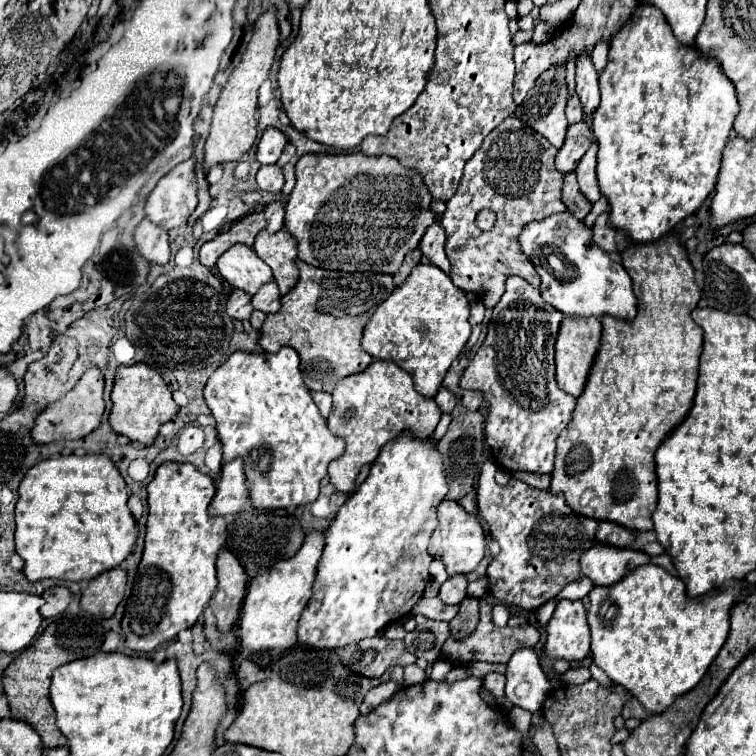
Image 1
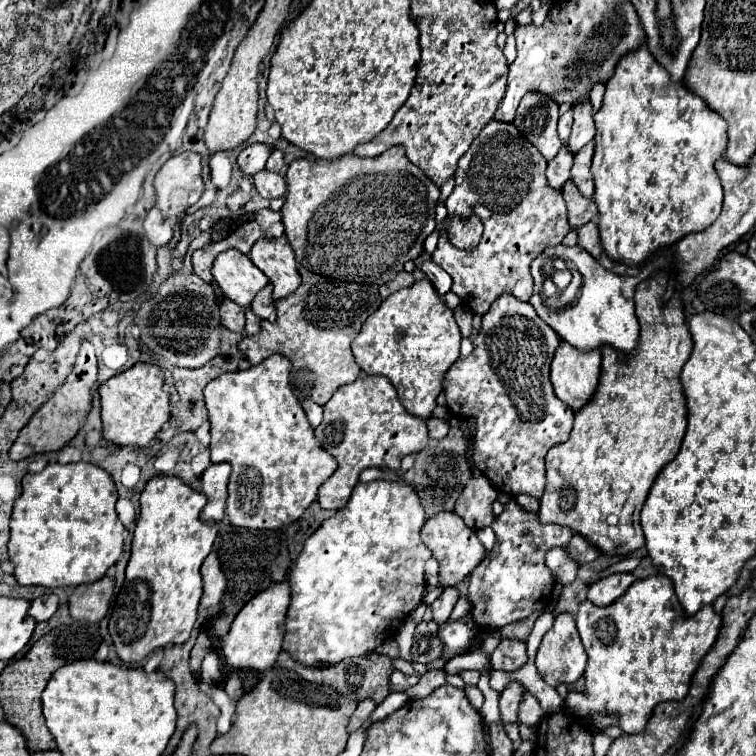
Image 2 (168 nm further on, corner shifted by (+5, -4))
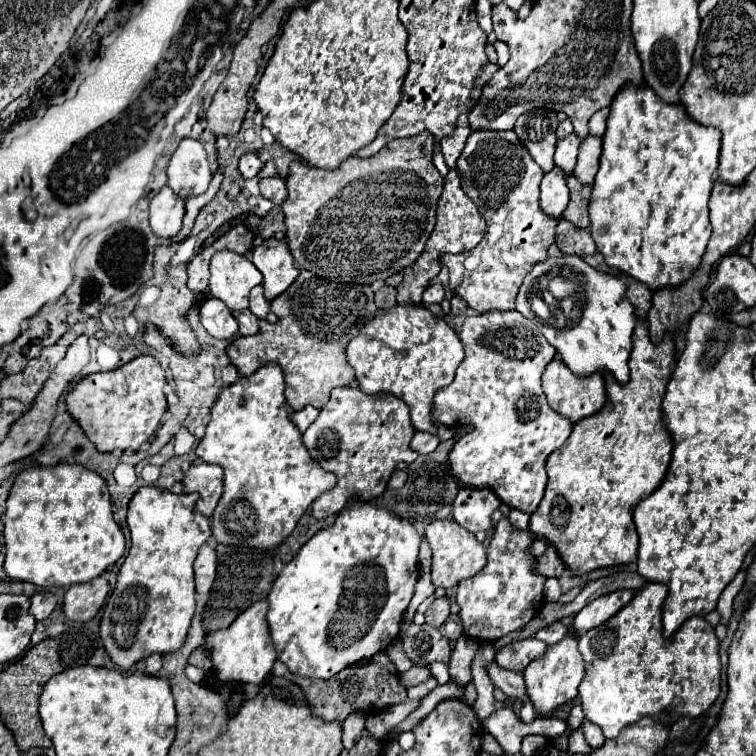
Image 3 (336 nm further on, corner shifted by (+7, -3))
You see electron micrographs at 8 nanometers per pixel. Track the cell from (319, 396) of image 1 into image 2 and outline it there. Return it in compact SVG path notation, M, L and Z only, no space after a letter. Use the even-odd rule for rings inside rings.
M303 400L303 402L301 402L301 408L305 410L305 414L307 414L307 418L309 418L309 424L311 424L313 428L317 428L317 426L321 424L321 418L323 418L323 408L321 408L319 404L311 402L311 400Z

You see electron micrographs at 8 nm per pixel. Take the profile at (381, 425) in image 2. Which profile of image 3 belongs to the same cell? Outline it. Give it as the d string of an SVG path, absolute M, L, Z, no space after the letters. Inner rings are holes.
M355 385L335 387L315 423L303 433L303 443L315 461L337 475L335 487L313 501L311 515L315 519L337 515L353 493L367 501L381 495L397 463L411 463L417 459L419 453L409 447L413 435L415 427L409 419L409 409L395 395L365 395L365 391Z

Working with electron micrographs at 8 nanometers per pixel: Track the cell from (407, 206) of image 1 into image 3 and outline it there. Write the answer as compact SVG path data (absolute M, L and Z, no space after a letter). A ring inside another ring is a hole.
M421 133L409 139L395 139L369 159L353 155L333 171L293 161L287 175L289 195L281 209L287 225L287 245L297 267L329 281L371 285L377 279L387 279L413 265L435 227L437 201L443 191L443 179L431 161L431 151L433 137Z

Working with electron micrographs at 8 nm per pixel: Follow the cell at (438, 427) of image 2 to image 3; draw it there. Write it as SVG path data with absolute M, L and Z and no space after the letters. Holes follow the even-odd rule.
M417 431L415 437L411 439L411 447L417 453L431 453L437 449L439 443L441 443L441 439L435 433L425 433L425 431Z

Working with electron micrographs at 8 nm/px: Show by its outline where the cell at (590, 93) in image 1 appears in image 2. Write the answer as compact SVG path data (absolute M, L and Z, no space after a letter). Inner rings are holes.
M585 100L579 106L573 106L573 114L575 114L575 122L573 122L571 136L565 146L571 148L573 154L577 154L587 142L591 142L595 138L595 122L593 122L591 102Z

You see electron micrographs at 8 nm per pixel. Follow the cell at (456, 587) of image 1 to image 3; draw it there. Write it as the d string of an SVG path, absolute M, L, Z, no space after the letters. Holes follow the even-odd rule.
M441 597L441 599L435 599L429 609L425 611L425 617L427 617L427 623L433 625L433 627L441 627L447 617L449 617L449 599L447 597Z

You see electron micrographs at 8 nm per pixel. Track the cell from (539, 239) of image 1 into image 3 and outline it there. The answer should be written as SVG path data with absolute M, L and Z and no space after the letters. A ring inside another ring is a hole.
M563 255L563 257L571 257L571 265L581 267L581 273L585 275L585 307L581 311L579 321L569 327L569 329L557 329L541 319L535 317L535 313L531 311L531 303L529 299L523 297L523 289L517 295L517 309L529 317L535 319L537 325L541 327L543 335L547 337L547 341L557 349L559 357L563 359L563 363L577 375L589 375L595 371L611 371L619 383L629 381L629 355L631 355L631 339L633 339L633 329L635 329L635 309L629 303L629 299L625 297L625 291L629 287L627 277L613 277L609 273L601 273L595 267L587 265L579 255Z

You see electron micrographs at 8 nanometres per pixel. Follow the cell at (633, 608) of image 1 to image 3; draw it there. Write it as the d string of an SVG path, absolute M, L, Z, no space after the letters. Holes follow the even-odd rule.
M647 583L643 589L639 589L639 591L635 593L633 601L629 601L629 605L625 605L625 607L621 609L621 613L613 615L613 617L611 617L609 621L605 621L601 627L595 627L595 629L591 629L591 631L587 631L585 635L579 637L579 651L581 651L583 659L585 659L585 671L587 671L585 677L583 677L583 681L581 681L581 685L579 685L581 707L583 707L583 713L585 713L585 719L589 719L591 723L599 725L599 727L603 729L603 735L605 735L607 739L615 739L617 733L619 733L623 727L627 727L627 725L639 721L643 715L657 715L657 713L661 713L661 711L667 711L667 713L677 715L677 717L679 717L679 715L697 717L697 715L705 713L707 707L709 707L709 705L715 701L715 697L719 695L719 671L721 671L721 663L719 663L719 639L717 639L717 635L715 635L715 629L713 629L703 617L697 617L697 615L695 615L695 617L689 617L689 619L685 621L685 625L683 625L673 637L665 639L663 633L661 633L661 607L663 607L665 597L667 597L667 587L665 587L663 583Z

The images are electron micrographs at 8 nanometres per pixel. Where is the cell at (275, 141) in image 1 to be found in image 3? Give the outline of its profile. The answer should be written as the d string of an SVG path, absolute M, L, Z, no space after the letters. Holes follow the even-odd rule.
M253 151L243 153L241 159L239 159L239 171L241 171L241 175L243 175L245 179L257 177L259 171L261 171L261 167L263 167L263 161L261 161L259 155L253 153Z

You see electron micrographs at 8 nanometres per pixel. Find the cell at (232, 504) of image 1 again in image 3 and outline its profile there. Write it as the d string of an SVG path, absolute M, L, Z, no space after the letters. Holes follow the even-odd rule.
M197 463L185 471L183 477L185 493L199 493L199 501L195 509L205 517L211 517L221 495L223 495L223 469L219 465Z

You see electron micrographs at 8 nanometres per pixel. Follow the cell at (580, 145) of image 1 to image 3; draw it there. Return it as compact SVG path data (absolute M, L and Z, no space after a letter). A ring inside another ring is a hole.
M553 167L541 181L541 207L545 209L545 213L549 213L551 217L561 217L567 201L569 201L569 189L565 183L567 175L559 169Z

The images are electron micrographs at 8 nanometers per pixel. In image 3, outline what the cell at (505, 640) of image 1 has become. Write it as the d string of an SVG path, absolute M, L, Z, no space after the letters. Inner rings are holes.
M533 637L529 639L521 639L521 641L515 641L515 643L509 643L505 645L503 649L497 651L497 657L495 657L495 663L503 669L511 669L511 671L519 671L523 673L525 667L541 657L547 649L547 643L543 641L537 641Z

